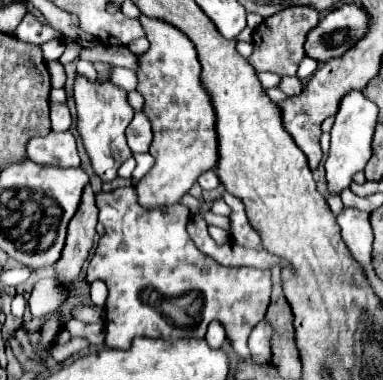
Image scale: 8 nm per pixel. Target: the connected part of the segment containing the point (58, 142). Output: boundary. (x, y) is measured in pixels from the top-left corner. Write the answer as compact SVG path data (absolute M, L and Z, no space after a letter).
M51 131L45 137L33 137L27 143L27 159L41 163L41 165L55 165L55 167L77 167L79 155L75 137L71 131L55 133Z

